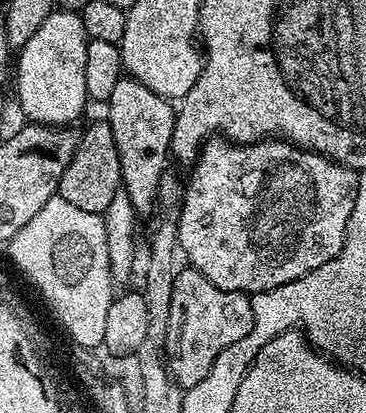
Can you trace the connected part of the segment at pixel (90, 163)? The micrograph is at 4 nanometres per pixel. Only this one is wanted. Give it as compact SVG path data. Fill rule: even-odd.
M101 119L94 125L89 125L77 138L75 155L71 163L67 163L67 171L63 171L59 195L72 203L74 207L80 207L83 211L104 214L116 199L121 184L121 164L119 163L119 151L115 147L115 135L111 131L108 120Z

